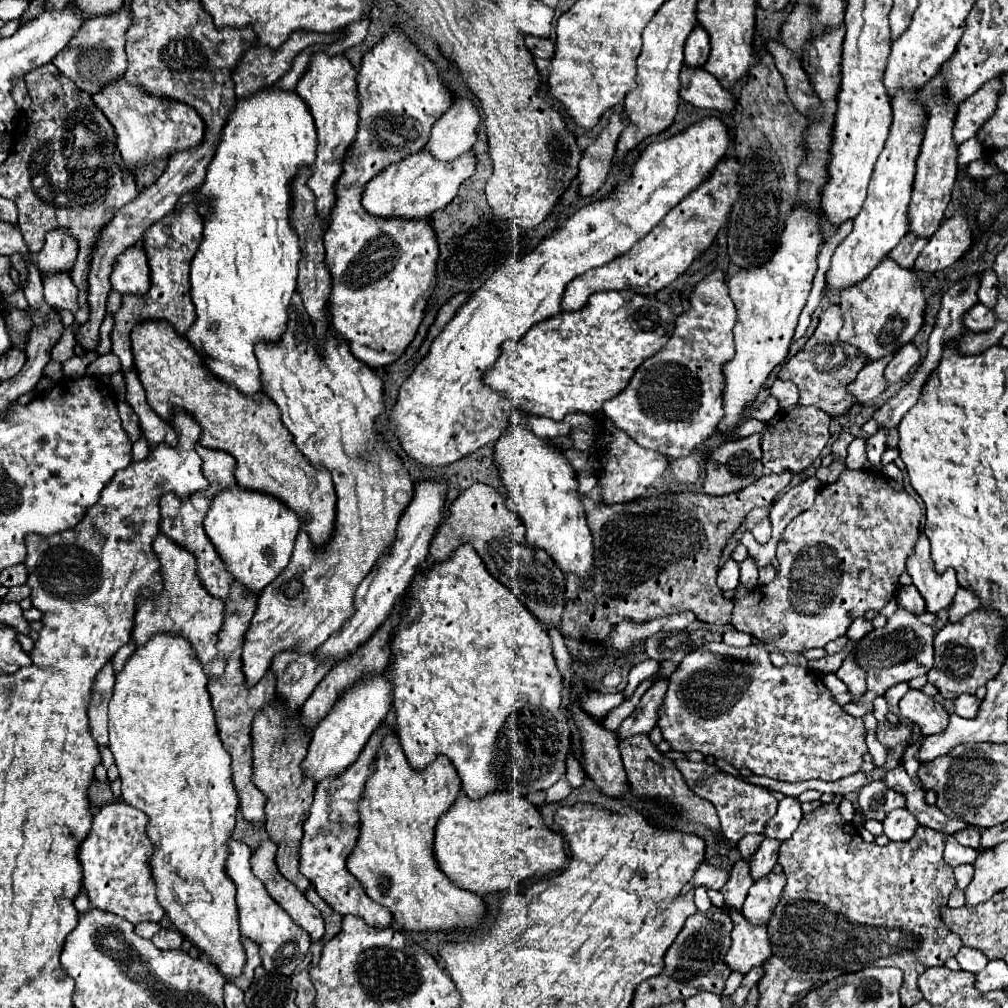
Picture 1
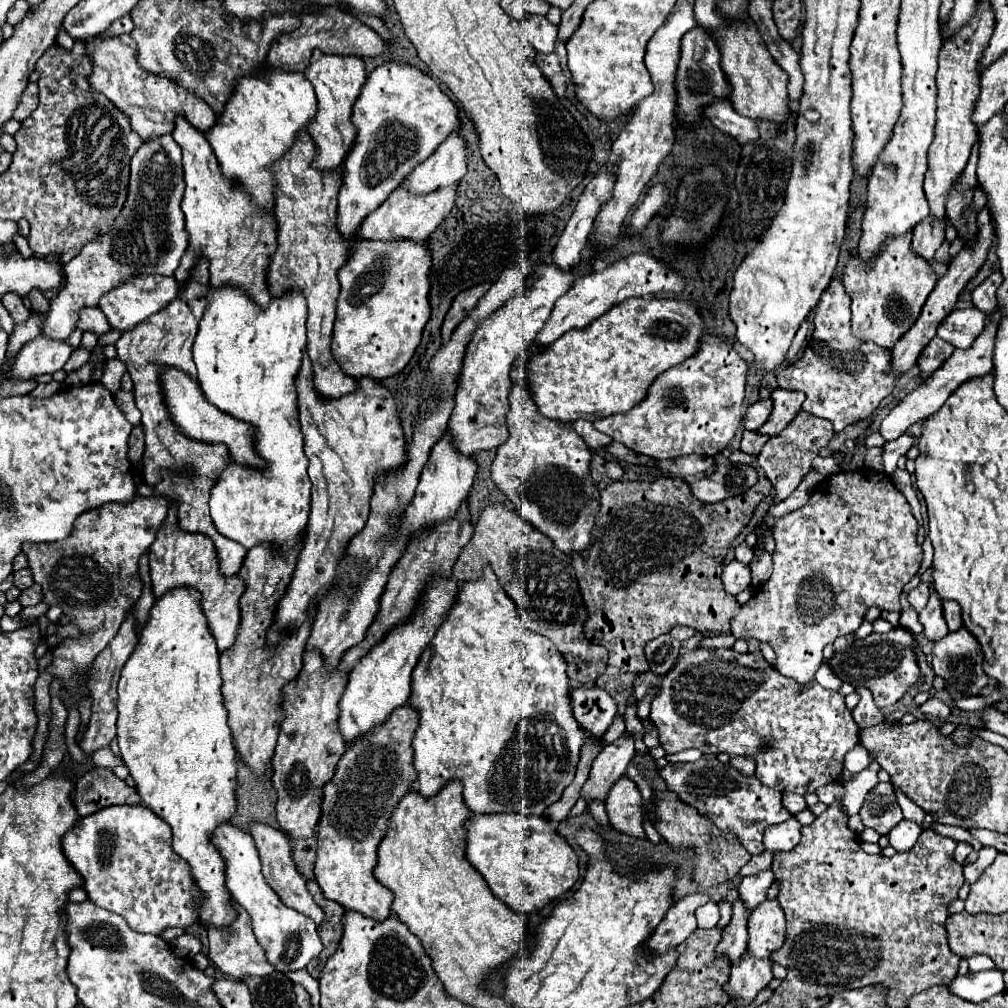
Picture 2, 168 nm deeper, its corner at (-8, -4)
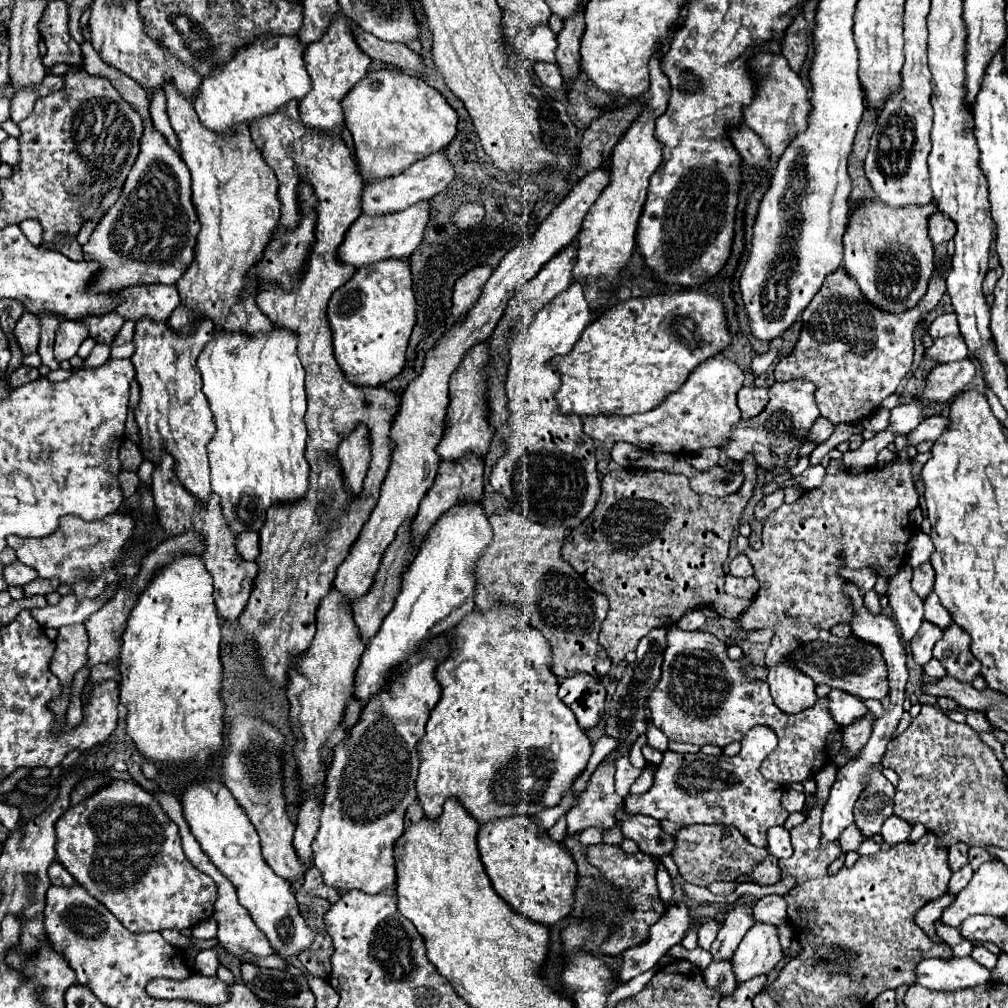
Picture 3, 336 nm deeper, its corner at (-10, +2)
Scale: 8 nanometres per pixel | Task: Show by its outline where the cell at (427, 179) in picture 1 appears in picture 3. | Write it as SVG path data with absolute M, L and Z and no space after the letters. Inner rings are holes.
M423 200L401 212L383 214L383 216L369 216L369 214L359 216L355 224L349 228L339 248L339 256L343 256L343 260L347 260L347 264L353 264L355 268L369 266L385 258L407 258L423 240L423 232L431 216L429 210L431 210L431 202Z

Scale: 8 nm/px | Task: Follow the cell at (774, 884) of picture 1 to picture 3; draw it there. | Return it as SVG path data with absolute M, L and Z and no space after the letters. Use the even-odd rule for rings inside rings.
M757 922L749 928L733 954L735 976L739 976L739 982L743 982L753 976L767 974L781 958L783 950L779 944L777 926Z

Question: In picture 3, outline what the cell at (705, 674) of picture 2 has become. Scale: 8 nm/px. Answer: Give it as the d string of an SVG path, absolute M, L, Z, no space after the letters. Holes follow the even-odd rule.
M677 626L667 628L663 674L649 696L653 726L675 742L715 744L723 748L741 740L753 726L767 724L777 732L779 746L763 760L761 774L781 786L805 782L831 762L827 740L841 730L829 712L829 698L819 698L815 706L795 716L785 714L775 706L767 680L749 678L747 668L751 664L751 658L745 654L739 660L731 660L725 642L709 632L685 632Z

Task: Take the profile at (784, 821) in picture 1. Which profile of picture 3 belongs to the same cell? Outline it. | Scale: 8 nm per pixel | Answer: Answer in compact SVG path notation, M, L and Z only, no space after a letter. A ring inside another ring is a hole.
M775 826L769 828L769 854L777 856L777 858L789 858L793 854L793 846L791 846L791 836L789 830L783 826Z

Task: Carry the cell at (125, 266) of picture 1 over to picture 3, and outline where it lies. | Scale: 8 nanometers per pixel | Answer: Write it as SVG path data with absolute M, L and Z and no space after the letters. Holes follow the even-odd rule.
M175 284L129 286L117 290L115 300L121 300L115 312L125 320L139 320L143 316L163 320L169 318L171 312L179 306L179 294Z

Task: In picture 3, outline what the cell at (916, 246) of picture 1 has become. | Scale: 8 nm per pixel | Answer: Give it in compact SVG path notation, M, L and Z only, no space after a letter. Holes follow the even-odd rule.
M937 210L935 214L929 216L929 238L935 246L945 240L951 240L953 236L955 236L955 224L947 214Z

